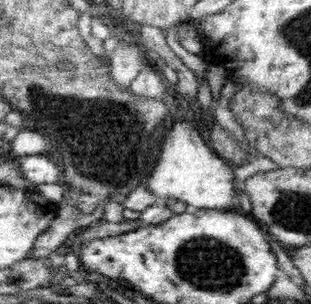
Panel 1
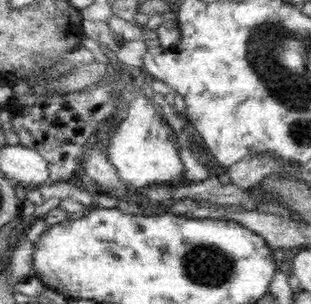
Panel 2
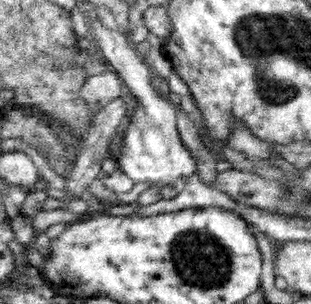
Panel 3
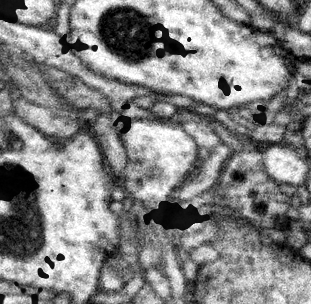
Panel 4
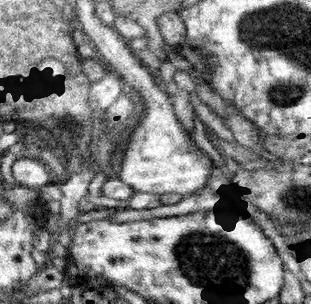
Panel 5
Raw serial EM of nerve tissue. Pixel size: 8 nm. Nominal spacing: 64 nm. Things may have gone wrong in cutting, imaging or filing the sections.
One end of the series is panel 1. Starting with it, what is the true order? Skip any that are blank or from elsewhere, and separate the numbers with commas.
1, 5, 3, 4, 2

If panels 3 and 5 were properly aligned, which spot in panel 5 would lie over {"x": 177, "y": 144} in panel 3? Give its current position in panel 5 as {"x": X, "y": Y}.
{"x": 176, "y": 144}

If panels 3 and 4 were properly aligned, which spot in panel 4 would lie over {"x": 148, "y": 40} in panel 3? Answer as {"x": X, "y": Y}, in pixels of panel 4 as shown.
{"x": 125, "y": 258}

